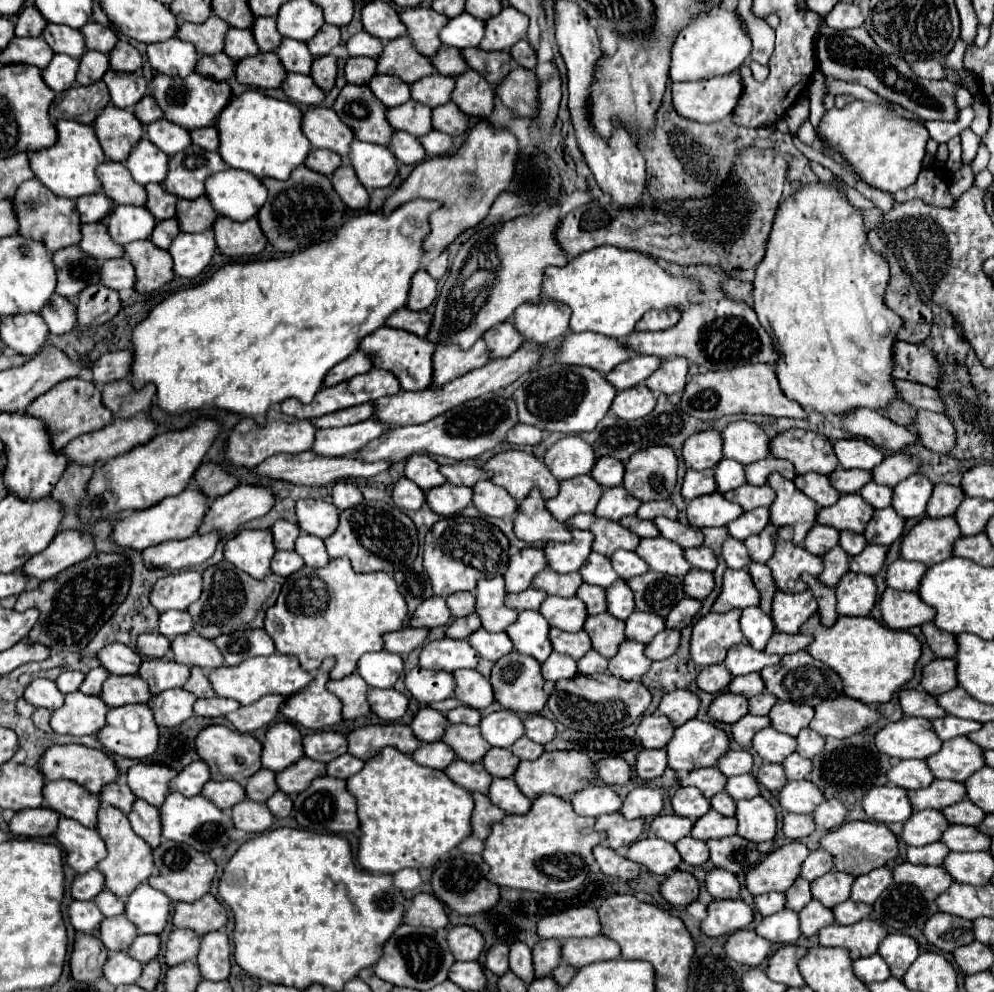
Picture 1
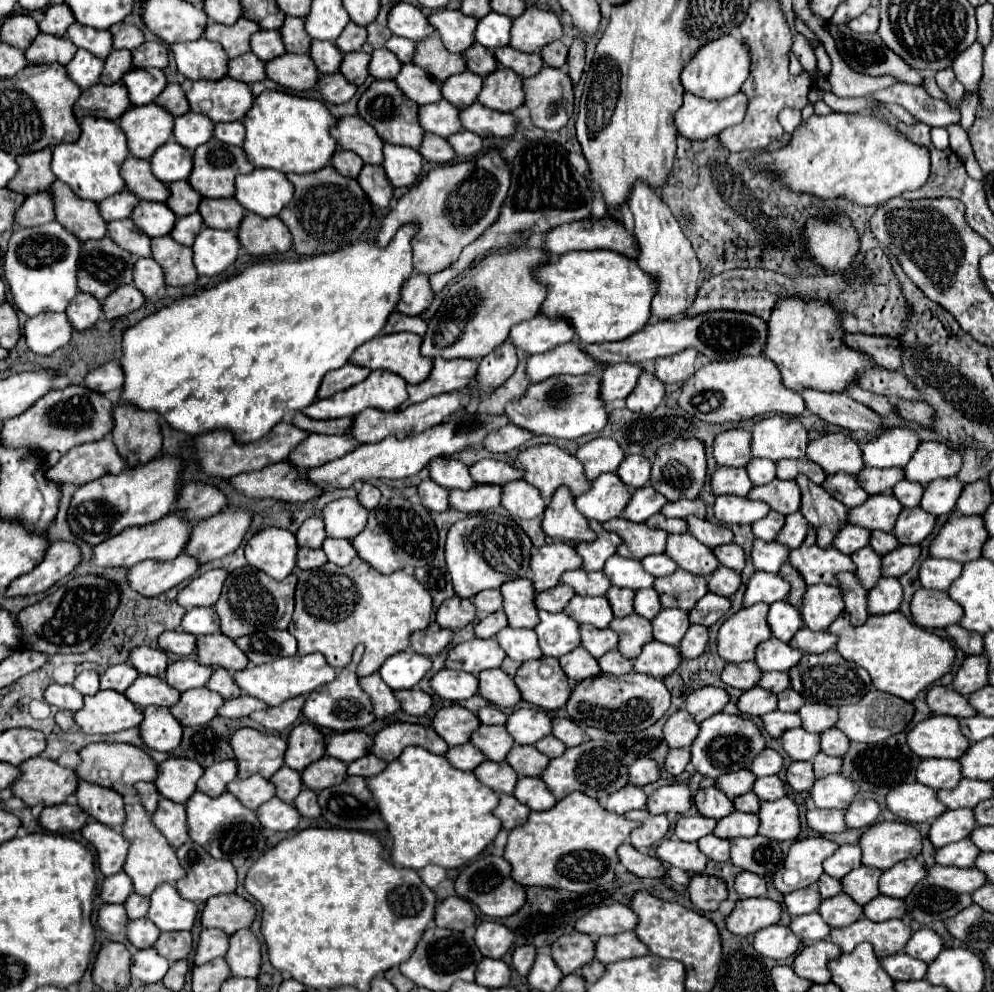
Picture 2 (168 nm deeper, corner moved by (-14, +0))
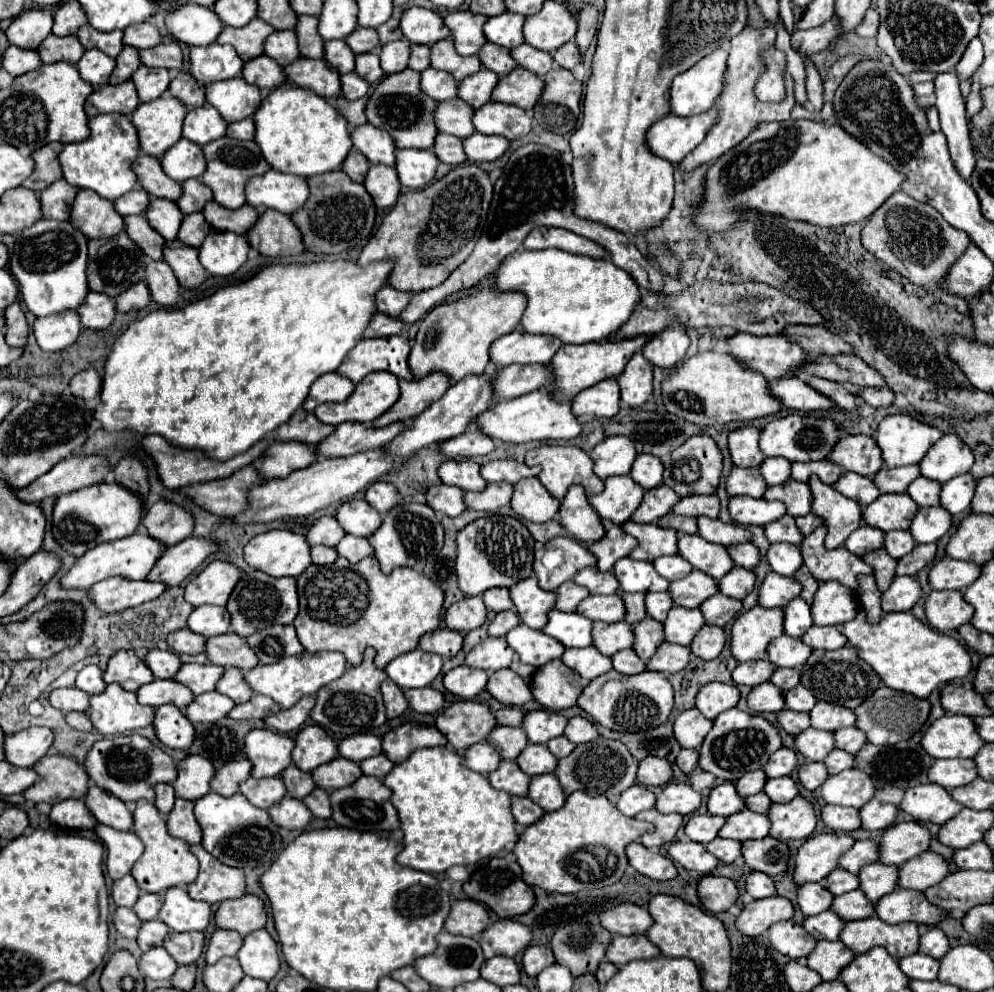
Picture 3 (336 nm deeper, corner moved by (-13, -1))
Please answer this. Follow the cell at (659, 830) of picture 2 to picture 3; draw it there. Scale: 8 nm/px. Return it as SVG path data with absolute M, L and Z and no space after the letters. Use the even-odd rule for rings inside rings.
M648 809L648 811L642 811L636 815L638 821L648 821L652 823L656 829L654 833L646 833L640 837L640 843L644 847L660 847L664 843L670 843L678 831L678 827L682 825L682 815L678 813L658 813L656 809Z

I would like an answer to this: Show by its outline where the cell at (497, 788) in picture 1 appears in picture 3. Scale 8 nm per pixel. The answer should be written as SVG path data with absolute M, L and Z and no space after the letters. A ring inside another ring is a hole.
M552 773L532 777L528 787L528 797L544 811L556 811L566 801L566 795L560 791L560 783Z

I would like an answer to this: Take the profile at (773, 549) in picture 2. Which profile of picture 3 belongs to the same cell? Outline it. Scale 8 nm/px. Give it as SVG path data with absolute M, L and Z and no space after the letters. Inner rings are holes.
M772 543L766 553L766 561L772 571L778 575L792 577L794 571L802 565L802 555L796 545L790 543Z

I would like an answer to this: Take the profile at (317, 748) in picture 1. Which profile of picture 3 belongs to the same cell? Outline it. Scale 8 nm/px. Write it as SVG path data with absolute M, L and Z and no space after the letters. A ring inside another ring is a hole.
M358 733L358 735L350 735L344 737L338 745L340 757L350 759L354 763L360 763L368 757L380 755L382 753L382 745L380 745L380 737L370 735L370 733Z

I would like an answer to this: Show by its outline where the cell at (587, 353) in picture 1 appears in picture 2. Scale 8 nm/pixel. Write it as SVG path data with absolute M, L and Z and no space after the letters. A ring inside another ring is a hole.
M569 342L567 346L559 346L559 350L551 350L551 354L535 354L527 358L525 374L531 384L543 382L551 376L561 374L591 374L591 372L603 372L605 366L599 366L597 362L589 362L587 354L579 348L577 342Z

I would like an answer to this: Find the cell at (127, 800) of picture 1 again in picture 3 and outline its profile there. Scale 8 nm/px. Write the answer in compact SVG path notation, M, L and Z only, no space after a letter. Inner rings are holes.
M162 783L162 785L156 785L154 791L156 791L156 807L158 807L160 815L166 817L170 813L170 809L174 807L174 801L176 801L174 789L172 789L172 785Z

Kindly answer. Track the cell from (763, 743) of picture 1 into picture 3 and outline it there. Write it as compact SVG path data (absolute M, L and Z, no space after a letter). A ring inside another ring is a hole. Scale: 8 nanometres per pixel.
M808 727L794 737L796 751L804 755L806 761L822 761L834 749L834 735L830 731L818 731Z

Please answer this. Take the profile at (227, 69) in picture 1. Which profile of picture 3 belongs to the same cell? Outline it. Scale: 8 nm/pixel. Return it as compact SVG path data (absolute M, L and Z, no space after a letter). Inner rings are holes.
M260 55L260 57L254 57L254 59L246 61L244 67L242 67L242 77L246 79L246 83L256 85L262 91L264 89L274 89L276 85L286 81L286 77L282 73L282 67L266 55Z

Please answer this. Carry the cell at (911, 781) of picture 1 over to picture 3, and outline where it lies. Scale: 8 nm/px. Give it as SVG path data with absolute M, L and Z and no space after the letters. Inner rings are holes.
M936 759L928 771L928 779L944 789L968 785L978 777L972 759Z

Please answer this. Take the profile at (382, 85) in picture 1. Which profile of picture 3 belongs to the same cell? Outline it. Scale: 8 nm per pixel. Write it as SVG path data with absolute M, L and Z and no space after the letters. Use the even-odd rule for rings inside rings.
M428 67L420 73L420 89L422 93L430 95L434 101L446 101L456 97L456 79L452 79L450 73L436 71Z

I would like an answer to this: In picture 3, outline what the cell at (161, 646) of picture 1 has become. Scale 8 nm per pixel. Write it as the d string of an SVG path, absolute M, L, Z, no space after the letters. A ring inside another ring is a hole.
M178 629L168 635L168 647L174 653L188 653L188 655L198 655L204 651L206 639L198 633L192 633L190 629Z

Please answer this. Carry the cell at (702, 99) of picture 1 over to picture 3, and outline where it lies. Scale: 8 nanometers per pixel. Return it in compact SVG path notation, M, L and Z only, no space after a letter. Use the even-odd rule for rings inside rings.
M714 105L710 111L694 115L694 117L676 117L666 115L662 121L654 123L646 139L650 143L650 149L672 163L682 161L702 139L706 137L706 131L716 123L718 119L718 107Z

